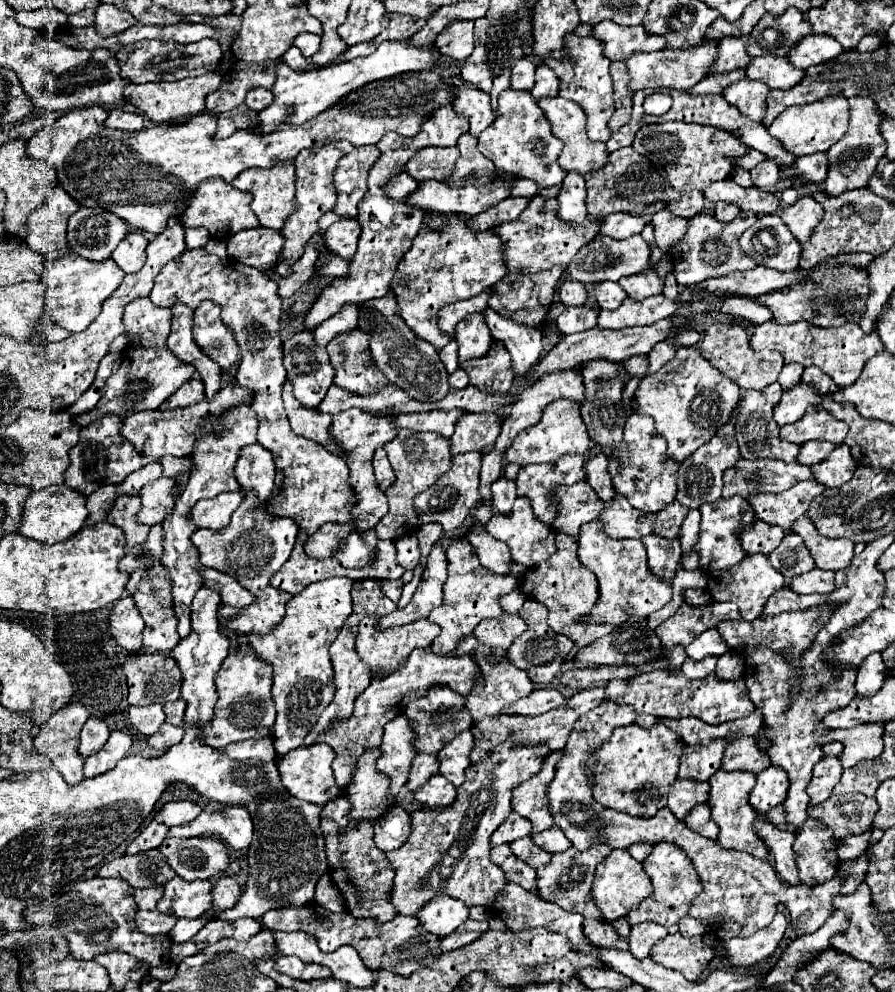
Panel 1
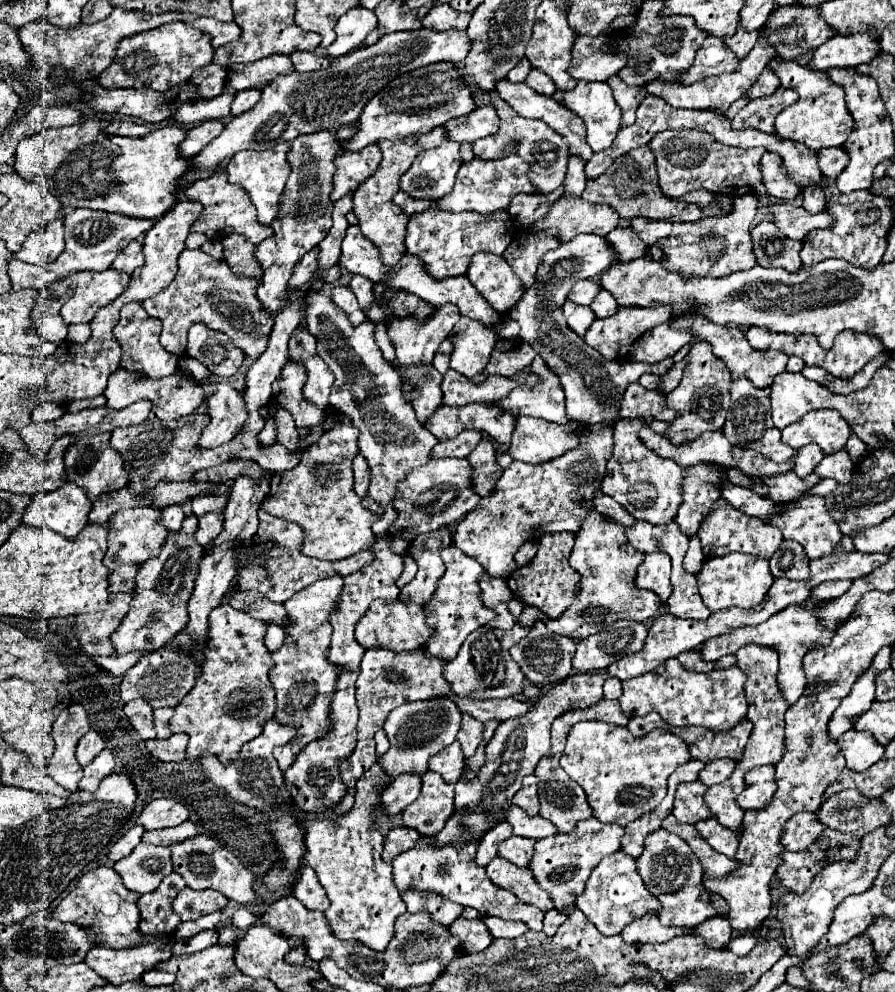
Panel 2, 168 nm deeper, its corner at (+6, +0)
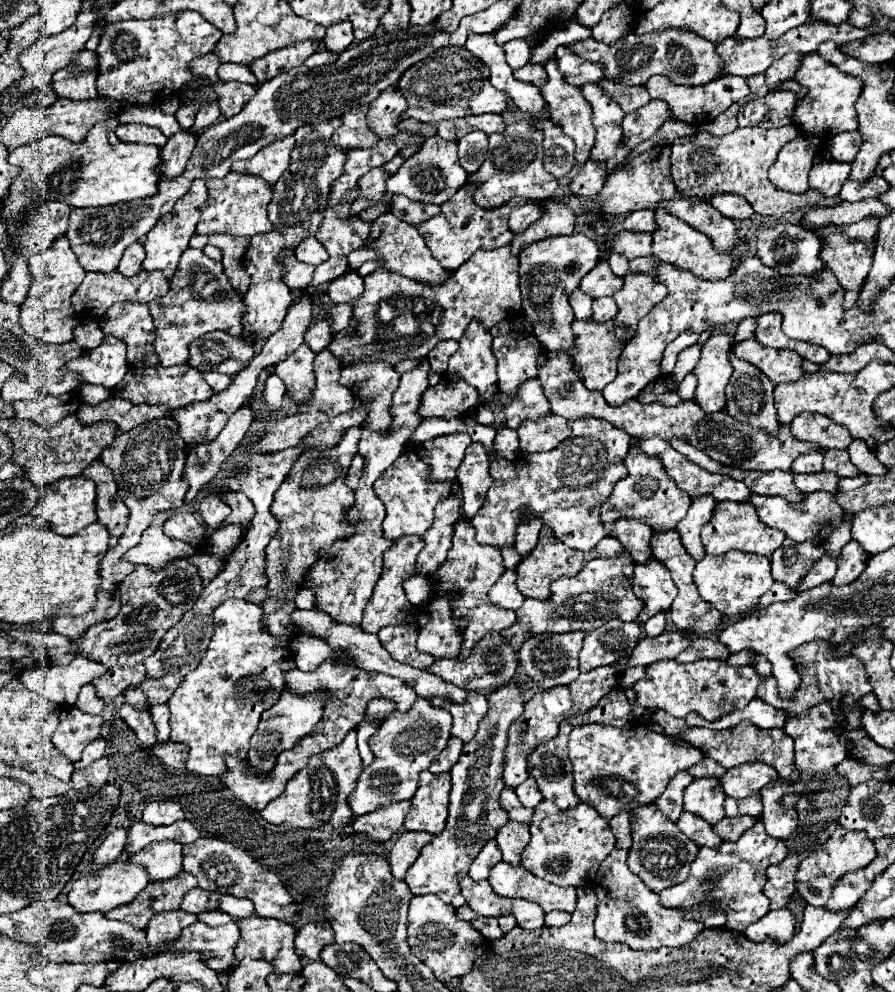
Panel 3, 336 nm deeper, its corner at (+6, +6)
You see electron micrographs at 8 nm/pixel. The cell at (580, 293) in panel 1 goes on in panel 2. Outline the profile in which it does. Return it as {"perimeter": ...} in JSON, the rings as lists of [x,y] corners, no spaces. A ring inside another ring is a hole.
{"perimeter":[[[578,280],[572,286],[572,290],[568,294],[568,300],[574,302],[574,304],[588,306],[594,300],[594,296],[596,296],[598,290],[600,290],[600,284],[596,280]]]}

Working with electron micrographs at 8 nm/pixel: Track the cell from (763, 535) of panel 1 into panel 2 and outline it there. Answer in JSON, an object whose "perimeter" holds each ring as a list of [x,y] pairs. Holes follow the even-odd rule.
{"perimeter":[[[730,504],[712,512],[708,520],[704,520],[704,524],[700,526],[698,536],[702,540],[702,550],[706,558],[724,556],[730,552],[744,552],[758,558],[772,558],[772,554],[780,548],[780,542],[782,542],[782,534],[776,526],[766,524],[764,520],[752,520],[750,516],[744,516],[740,510],[732,508]]]}

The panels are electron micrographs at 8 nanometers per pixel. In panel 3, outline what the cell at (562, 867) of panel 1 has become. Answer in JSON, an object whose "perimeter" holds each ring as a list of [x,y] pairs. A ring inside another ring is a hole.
{"perimeter":[[[542,800],[534,808],[530,820],[530,842],[522,854],[522,866],[534,876],[552,882],[556,886],[582,886],[588,882],[588,872],[596,878],[596,872],[604,858],[614,850],[614,834],[592,806],[578,802],[576,808],[560,810],[554,802]]]}

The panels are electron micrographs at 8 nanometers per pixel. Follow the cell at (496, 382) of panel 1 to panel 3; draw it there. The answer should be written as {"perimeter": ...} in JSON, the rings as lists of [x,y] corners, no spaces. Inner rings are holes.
{"perimeter":[[[516,331],[495,337],[491,350],[497,360],[497,377],[500,392],[516,398],[518,386],[538,376],[536,360],[540,342],[534,336],[524,336]]]}

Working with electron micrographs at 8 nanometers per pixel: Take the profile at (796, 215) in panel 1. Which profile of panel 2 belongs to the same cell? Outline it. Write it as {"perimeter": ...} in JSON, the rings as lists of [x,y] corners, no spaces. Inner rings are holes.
{"perimeter":[[[812,186],[812,188],[802,190],[802,208],[808,212],[814,212],[814,214],[818,214],[826,208],[822,186]]]}

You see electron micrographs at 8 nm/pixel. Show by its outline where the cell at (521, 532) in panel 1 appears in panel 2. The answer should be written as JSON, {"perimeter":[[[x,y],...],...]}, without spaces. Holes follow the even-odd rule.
{"perimeter":[[[432,458],[428,464],[408,472],[394,498],[398,520],[392,524],[392,536],[412,542],[420,534],[452,526],[472,512],[482,498],[472,490],[472,466],[466,458]]]}

